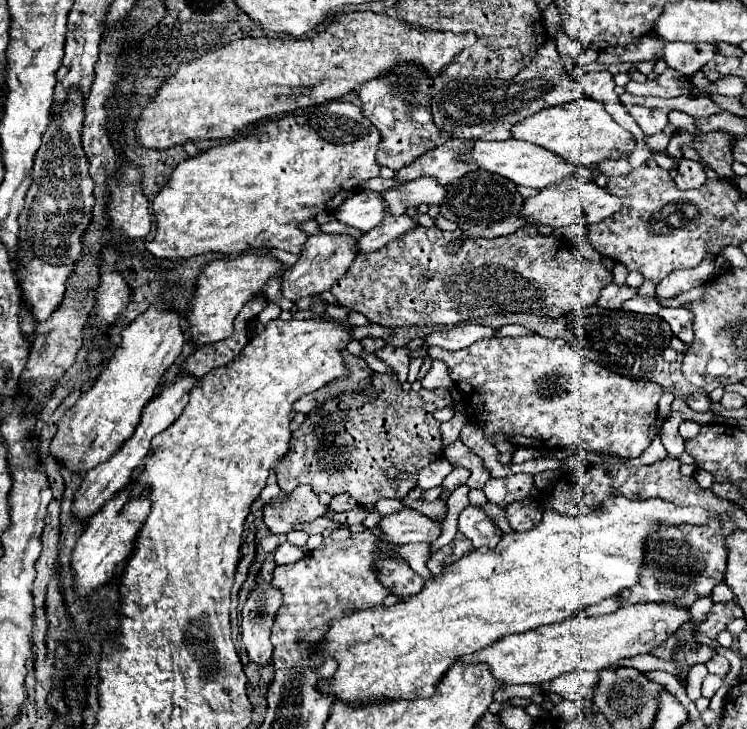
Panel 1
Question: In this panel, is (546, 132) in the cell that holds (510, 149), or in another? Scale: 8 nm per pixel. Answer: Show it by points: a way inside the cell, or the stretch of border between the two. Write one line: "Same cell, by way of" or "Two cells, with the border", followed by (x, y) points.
Two cells, with the border (511, 138), (524, 140), (525, 142), (545, 148), (545, 150), (560, 156), (567, 164), (593, 168)

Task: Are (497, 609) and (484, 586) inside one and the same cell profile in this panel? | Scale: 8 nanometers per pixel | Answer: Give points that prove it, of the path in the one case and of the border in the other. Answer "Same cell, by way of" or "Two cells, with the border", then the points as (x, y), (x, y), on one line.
Same cell, by way of (487, 599)

